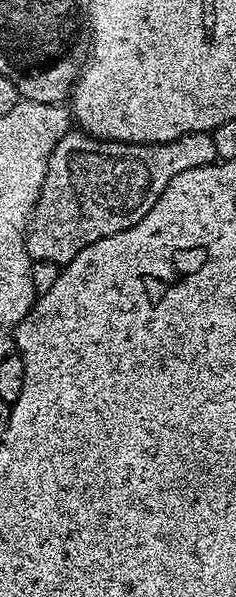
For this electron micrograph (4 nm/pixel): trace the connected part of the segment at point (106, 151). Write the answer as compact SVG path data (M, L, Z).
M79 129L69 130L68 135L62 137L62 141L58 141L58 145L54 145L54 149L50 153L44 184L40 190L36 208L32 210L32 220L28 222L28 229L24 236L28 255L33 261L40 262L41 259L44 263L71 264L72 260L79 259L81 253L88 250L91 243L103 243L106 237L125 234L134 225L138 225L138 221L142 221L142 217L146 217L146 213L150 213L150 209L154 209L154 201L158 201L158 197L162 197L162 189L166 189L166 185L170 185L170 181L174 181L174 177L178 177L178 173L186 173L186 169L205 167L217 162L217 159L216 146L211 134L207 131L192 131L188 135L183 135L182 138L169 143L119 143L113 139L95 139L92 135Z

